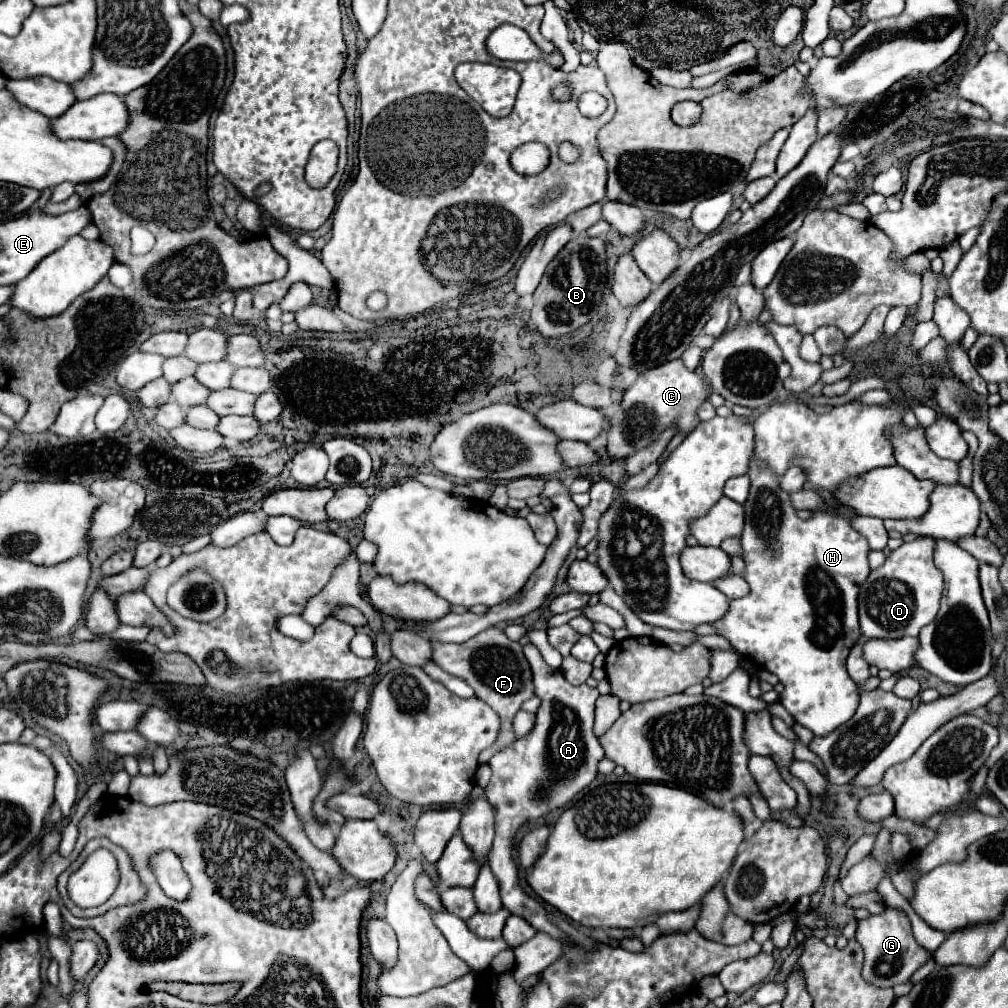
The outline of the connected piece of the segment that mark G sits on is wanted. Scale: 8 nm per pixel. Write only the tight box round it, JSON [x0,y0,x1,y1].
[856,907,932,987]

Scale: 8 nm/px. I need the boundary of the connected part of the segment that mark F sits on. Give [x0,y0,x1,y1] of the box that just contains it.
[432,627,534,763]

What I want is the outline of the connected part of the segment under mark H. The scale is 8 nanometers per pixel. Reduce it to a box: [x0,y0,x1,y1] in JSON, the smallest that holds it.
[714,461,870,735]

